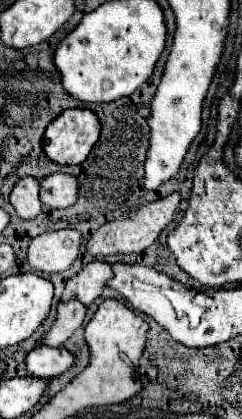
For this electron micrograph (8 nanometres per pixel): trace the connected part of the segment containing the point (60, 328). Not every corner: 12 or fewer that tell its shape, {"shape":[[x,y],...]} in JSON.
{"shape":[[80,301],[58,303],[58,315],[42,339],[48,347],[62,347],[84,323]]}

